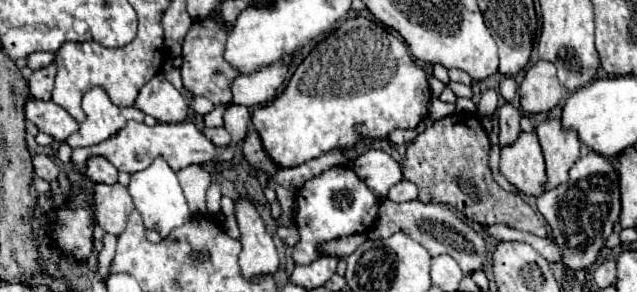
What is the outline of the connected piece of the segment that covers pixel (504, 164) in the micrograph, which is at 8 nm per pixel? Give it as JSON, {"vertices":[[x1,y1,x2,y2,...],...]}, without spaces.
{"vertices":[[521,133,517,143,503,147,499,171,525,195,539,197,541,193,545,193,547,171,537,135]]}

